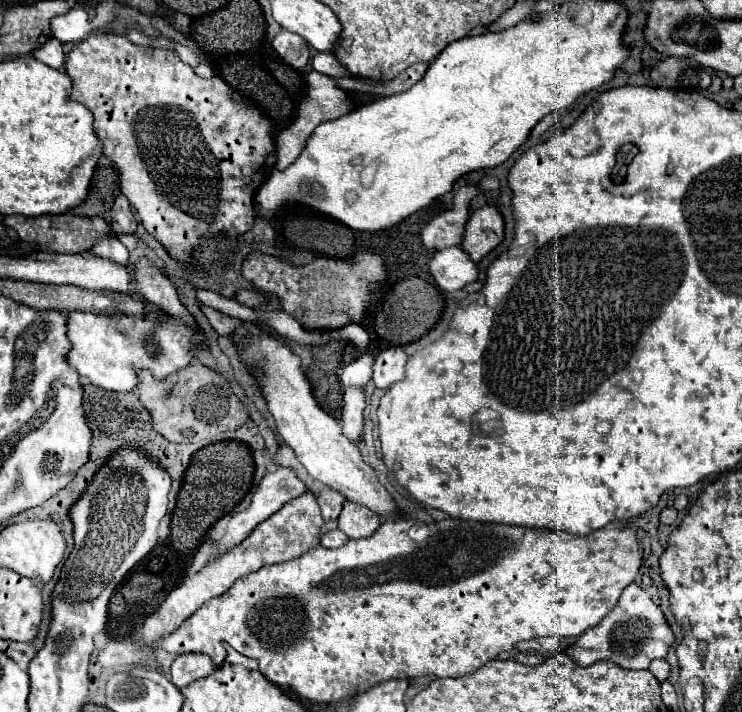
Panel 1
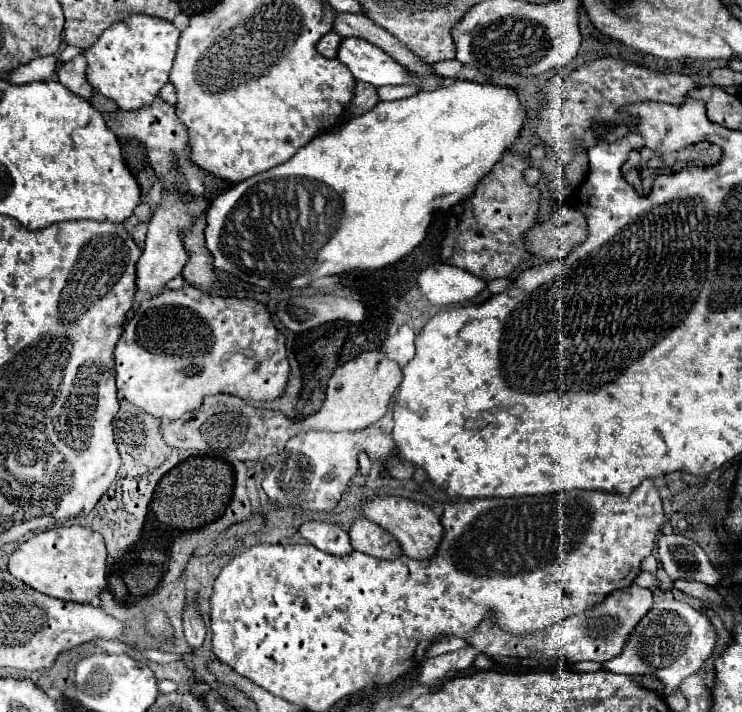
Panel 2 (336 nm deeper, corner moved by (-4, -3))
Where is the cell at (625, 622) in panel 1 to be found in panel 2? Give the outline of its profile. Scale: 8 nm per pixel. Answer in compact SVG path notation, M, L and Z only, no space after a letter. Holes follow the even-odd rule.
M661 600L635 626L623 654L605 662L603 668L609 672L619 672L629 676L637 676L637 674L657 676L663 682L681 684L683 678L695 674L703 666L703 662L713 654L715 640L717 640L717 632L705 614L697 612L687 602ZM691 656L699 656L699 658L691 658ZM695 660L697 660L697 670L695 670Z

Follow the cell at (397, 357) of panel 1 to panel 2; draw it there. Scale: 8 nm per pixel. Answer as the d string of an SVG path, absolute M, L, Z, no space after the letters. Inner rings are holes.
M409 324L399 326L399 330L385 340L385 354L393 358L399 366L405 366L415 356L413 338L415 338L415 332Z

